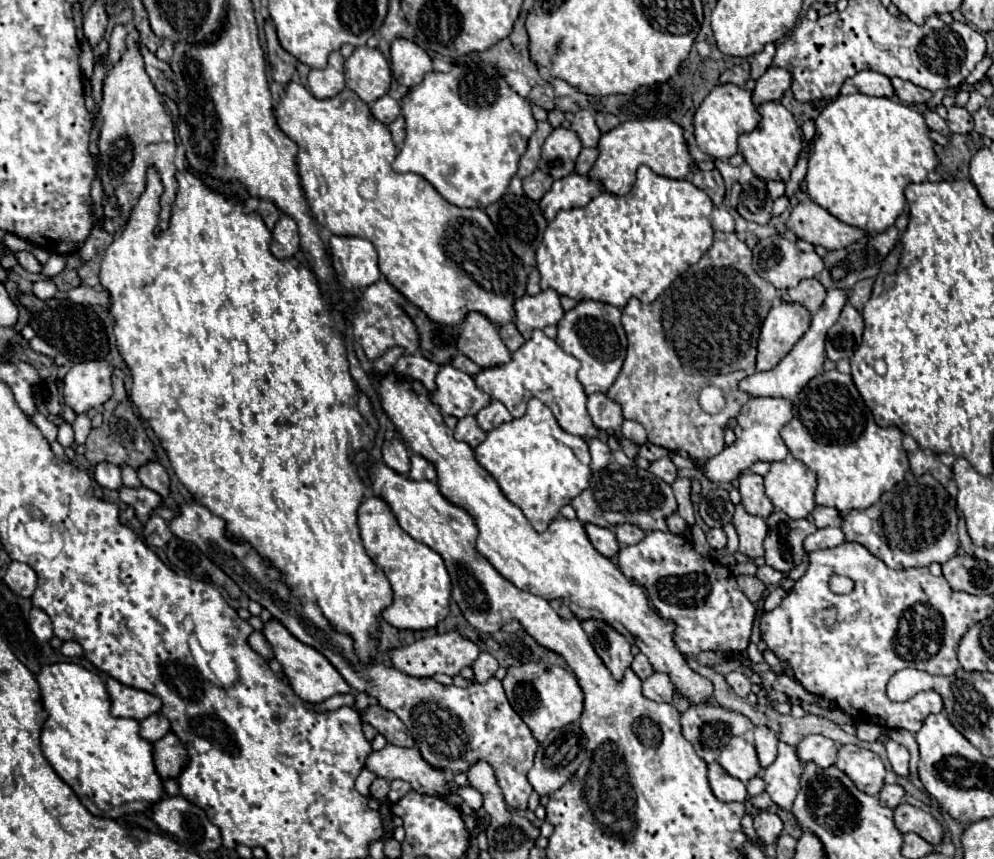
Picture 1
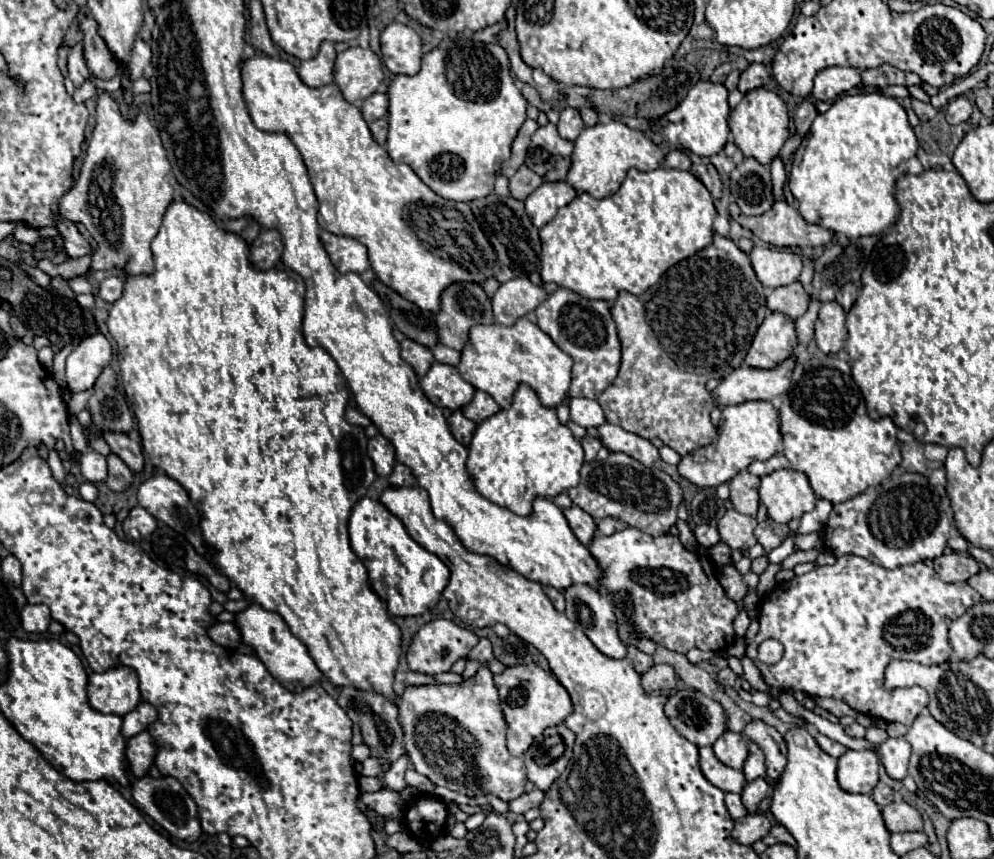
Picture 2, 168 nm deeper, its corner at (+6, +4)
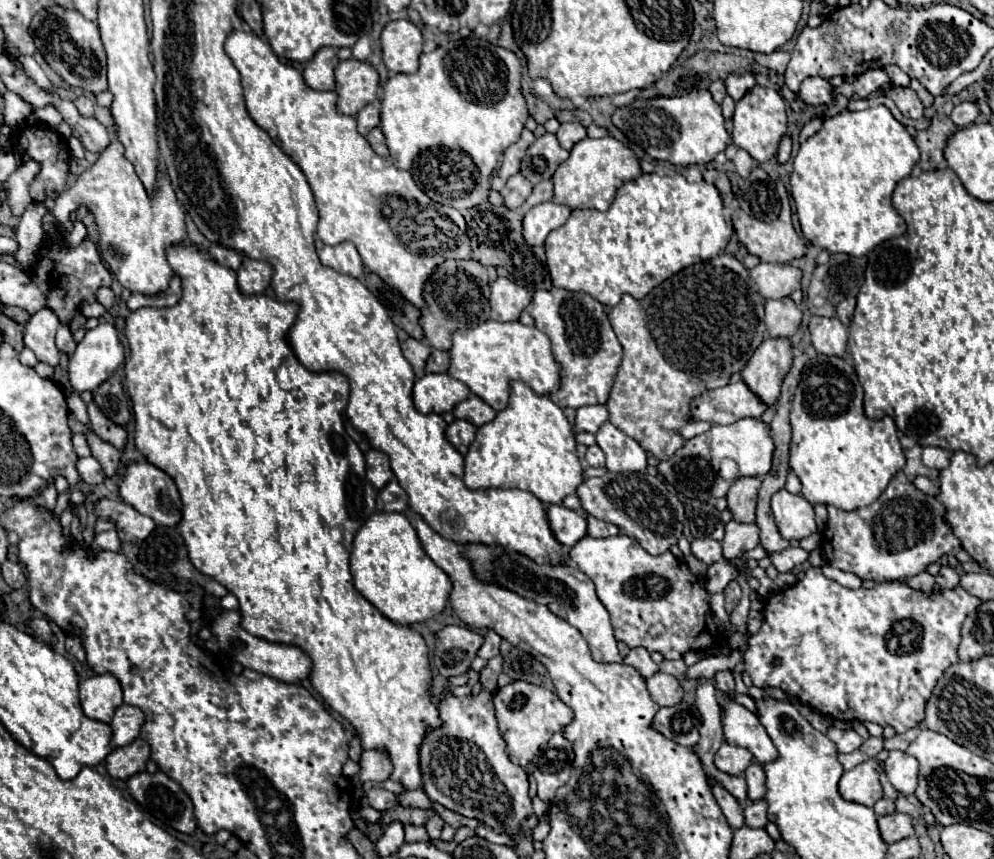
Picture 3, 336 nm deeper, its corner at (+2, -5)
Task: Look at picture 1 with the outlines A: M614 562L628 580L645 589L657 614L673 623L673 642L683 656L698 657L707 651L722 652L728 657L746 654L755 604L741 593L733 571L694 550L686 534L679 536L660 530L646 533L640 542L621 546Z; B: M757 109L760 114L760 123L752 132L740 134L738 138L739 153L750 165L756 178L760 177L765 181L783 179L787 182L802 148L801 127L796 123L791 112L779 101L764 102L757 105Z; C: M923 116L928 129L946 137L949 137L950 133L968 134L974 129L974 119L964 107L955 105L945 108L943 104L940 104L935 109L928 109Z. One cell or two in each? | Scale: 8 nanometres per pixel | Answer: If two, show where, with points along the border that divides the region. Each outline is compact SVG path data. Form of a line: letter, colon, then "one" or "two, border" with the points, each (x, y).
A: one
B: one
C: two, border (935, 109), (945, 121), (951, 132)

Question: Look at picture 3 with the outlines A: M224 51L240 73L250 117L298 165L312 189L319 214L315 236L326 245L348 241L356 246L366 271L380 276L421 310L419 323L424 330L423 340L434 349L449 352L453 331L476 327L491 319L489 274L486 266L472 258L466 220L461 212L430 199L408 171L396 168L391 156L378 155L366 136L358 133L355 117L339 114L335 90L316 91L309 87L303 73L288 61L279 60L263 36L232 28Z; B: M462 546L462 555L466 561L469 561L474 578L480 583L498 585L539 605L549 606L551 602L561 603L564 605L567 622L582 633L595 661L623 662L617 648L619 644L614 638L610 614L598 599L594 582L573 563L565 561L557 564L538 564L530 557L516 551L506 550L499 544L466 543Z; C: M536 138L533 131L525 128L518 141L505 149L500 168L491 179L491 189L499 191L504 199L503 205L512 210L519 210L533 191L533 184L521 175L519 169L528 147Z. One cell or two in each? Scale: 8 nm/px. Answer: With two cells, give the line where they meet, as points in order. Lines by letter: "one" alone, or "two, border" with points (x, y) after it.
A: two, border (472, 258), (446, 258), (433, 269), (423, 283), (422, 310)
B: one
C: two, border (519, 172), (512, 174), (499, 189), (500, 191)

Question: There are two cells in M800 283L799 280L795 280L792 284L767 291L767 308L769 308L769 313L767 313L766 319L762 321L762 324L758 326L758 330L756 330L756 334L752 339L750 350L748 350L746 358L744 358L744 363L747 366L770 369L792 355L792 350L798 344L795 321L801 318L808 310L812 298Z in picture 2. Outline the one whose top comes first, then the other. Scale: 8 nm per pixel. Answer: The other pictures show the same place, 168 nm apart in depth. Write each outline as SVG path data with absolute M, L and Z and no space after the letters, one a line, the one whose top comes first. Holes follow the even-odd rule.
M799 280L792 284L767 291L767 308L771 312L786 314L792 320L799 319L808 310L812 296Z
M769 311L756 330L744 363L752 368L774 368L792 355L798 344L796 333L795 320L786 314Z

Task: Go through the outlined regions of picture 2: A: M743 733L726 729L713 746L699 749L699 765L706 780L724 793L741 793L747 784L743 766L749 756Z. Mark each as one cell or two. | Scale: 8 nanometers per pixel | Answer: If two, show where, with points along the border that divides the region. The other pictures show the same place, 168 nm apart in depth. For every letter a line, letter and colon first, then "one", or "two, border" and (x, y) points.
A: two, border (711, 747), (713, 753), (723, 763), (733, 769), (742, 771)

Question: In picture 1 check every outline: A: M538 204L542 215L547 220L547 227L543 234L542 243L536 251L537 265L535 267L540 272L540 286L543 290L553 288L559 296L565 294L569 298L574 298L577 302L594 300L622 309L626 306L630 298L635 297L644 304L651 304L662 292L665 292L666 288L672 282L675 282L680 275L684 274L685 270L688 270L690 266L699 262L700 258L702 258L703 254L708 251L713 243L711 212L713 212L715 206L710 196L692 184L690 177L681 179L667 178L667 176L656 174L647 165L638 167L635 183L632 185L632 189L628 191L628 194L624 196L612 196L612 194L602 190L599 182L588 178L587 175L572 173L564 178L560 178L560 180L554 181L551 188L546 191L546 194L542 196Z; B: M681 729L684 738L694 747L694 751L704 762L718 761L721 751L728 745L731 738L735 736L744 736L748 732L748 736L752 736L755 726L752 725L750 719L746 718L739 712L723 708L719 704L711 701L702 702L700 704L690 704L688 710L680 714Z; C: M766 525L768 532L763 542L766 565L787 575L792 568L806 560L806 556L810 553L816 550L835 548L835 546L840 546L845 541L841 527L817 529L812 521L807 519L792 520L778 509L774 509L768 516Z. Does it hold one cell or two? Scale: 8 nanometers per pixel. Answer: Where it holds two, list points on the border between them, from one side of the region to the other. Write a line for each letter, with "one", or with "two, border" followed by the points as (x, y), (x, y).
A: two, border (602, 191), (597, 193), (585, 205), (562, 209), (551, 220), (547, 221)
B: one
C: two, border (817, 529), (802, 543), (803, 551), (806, 555)

